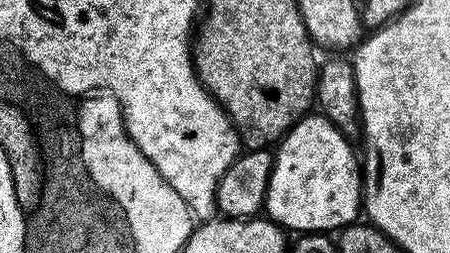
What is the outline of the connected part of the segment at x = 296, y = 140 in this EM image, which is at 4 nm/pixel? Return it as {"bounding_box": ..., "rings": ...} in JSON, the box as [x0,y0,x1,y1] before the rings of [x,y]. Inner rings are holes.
{"bounding_box":[265,114,362,234],"rings":[[[307,114],[297,120],[273,153],[274,168],[266,191],[265,215],[279,228],[294,234],[330,234],[333,228],[341,230],[355,223],[362,208],[362,178],[355,149],[353,152],[350,144],[342,130],[321,114]]]}

